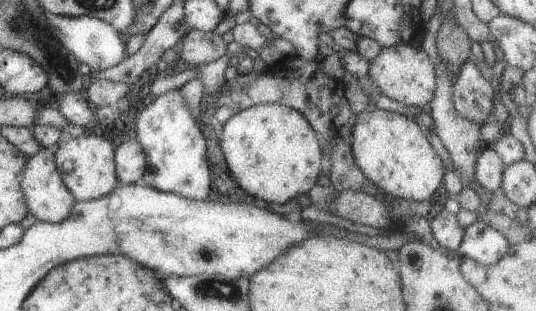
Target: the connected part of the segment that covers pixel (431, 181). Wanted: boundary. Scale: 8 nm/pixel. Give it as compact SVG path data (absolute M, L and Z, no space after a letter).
M371 107L356 116L352 129L355 164L370 180L372 188L399 199L429 200L444 182L444 163L427 141L426 129L398 112Z

